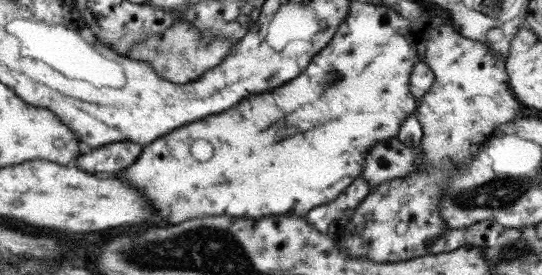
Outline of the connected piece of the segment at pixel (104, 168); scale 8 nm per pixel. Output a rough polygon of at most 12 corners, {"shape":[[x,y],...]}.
{"shape":[[109,143],[77,157],[87,173],[109,173],[131,165],[137,143]]}

